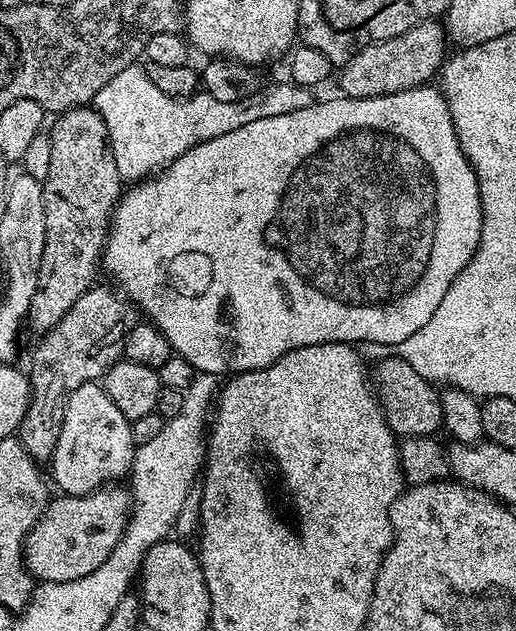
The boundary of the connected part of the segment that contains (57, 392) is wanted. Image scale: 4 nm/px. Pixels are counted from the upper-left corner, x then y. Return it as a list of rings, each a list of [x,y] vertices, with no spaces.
[[[93,286],[89,288],[66,314],[62,314],[59,322],[49,332],[39,337],[40,345],[32,352],[32,372],[27,373],[28,381],[32,384],[30,406],[26,410],[26,418],[22,418],[18,439],[20,445],[33,456],[37,462],[51,461],[54,446],[58,446],[58,434],[62,430],[62,418],[66,410],[68,396],[78,390],[83,384],[97,383],[103,377],[104,371],[114,366],[124,354],[124,339],[138,320],[138,309],[127,296],[119,291],[107,292],[104,288]]]

